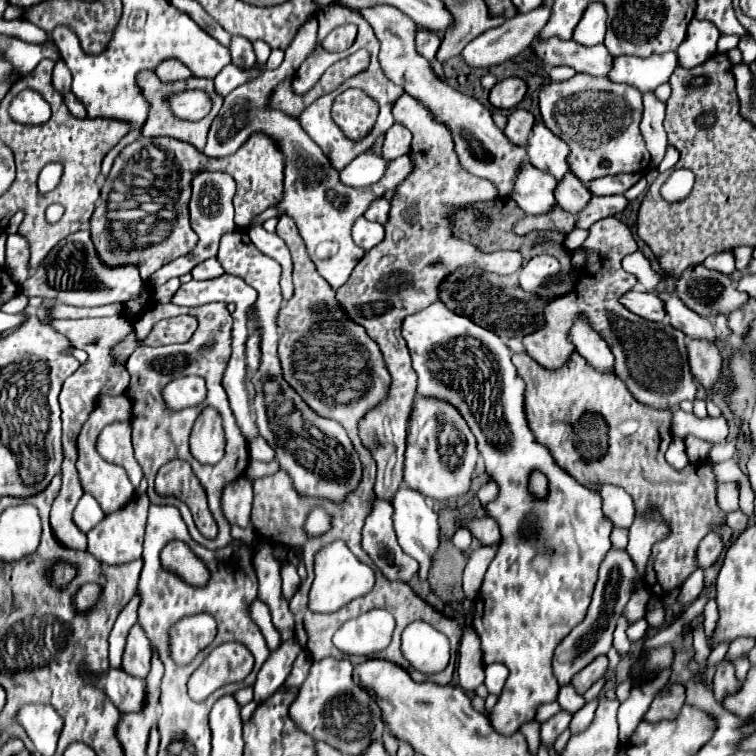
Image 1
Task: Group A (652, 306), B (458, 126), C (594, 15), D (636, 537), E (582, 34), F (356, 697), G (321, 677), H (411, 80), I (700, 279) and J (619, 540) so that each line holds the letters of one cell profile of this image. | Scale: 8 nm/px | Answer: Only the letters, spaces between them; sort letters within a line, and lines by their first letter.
A
B H
C E
D
F G
I
J

